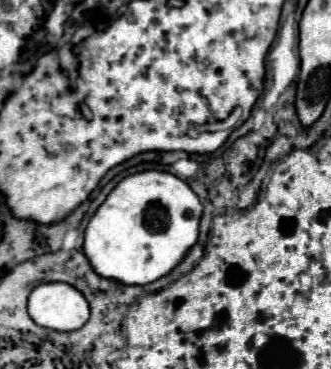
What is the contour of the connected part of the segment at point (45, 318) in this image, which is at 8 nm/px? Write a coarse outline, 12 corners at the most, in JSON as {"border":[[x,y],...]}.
{"border":[[63,282],[33,288],[29,316],[43,328],[73,332],[89,304]]}

